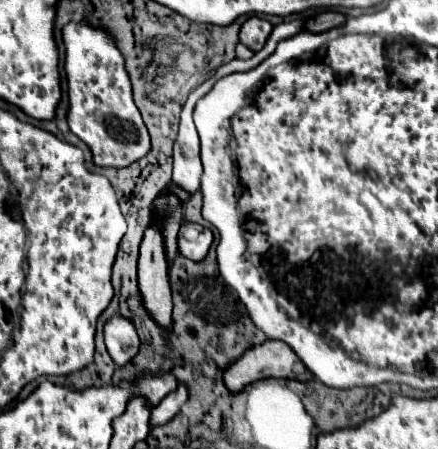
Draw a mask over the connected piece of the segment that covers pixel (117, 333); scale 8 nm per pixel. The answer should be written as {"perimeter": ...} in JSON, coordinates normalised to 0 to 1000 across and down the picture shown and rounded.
{"perimeter":[[[263,702],[240,724],[240,768],[263,813],[295,808],[317,782],[317,755],[304,719],[295,719],[295,710],[276,710],[276,702]]]}

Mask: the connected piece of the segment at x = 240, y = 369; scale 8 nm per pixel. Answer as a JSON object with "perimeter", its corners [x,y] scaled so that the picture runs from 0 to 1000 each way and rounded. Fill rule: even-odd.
{"perimeter":[[[619,755],[578,773],[578,782],[559,786],[541,808],[532,808],[532,817],[523,817],[523,826],[514,826],[514,853],[523,853],[527,871],[550,871],[559,857],[610,840],[705,849],[715,844],[715,831],[687,808],[687,800],[678,800],[655,764]]]}

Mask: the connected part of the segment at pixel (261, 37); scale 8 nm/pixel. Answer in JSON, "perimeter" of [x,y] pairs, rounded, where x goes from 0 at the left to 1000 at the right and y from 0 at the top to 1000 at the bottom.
{"perimeter":[[[573,38],[550,56],[550,73],[546,87],[559,105],[568,105],[573,114],[596,114],[614,73],[619,73],[623,56],[596,38]]]}

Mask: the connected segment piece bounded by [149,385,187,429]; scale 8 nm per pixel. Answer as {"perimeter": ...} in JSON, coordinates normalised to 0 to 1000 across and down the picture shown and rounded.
{"perimeter":[[[409,857],[404,871],[395,871],[395,880],[377,884],[358,906],[345,911],[345,938],[340,938],[340,951],[368,951],[377,942],[386,942],[409,915],[413,915],[413,902],[427,893],[427,871],[422,871],[422,857]]]}

